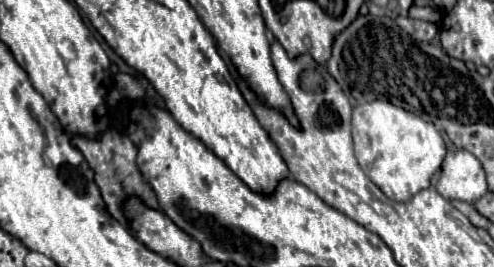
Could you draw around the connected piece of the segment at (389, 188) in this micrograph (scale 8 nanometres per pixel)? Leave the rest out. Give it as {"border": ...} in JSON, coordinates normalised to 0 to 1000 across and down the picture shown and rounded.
{"border":[[[747,378],[715,408],[715,528],[719,588],[739,655],[796,753],[820,760],[844,715],[864,708],[872,663],[893,625],[901,536],[877,461],[800,401],[787,378]]]}

